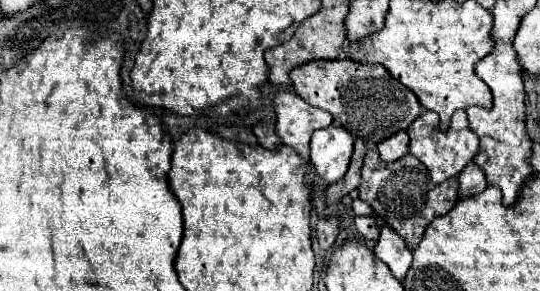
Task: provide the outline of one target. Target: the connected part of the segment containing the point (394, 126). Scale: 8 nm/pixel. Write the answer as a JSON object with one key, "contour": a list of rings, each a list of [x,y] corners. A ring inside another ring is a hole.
{"contour":[[[311,60],[291,70],[293,90],[311,106],[323,108],[333,116],[333,122],[347,128],[355,138],[367,144],[379,144],[409,124],[421,114],[421,104],[411,90],[405,90],[383,66],[337,60]]]}

